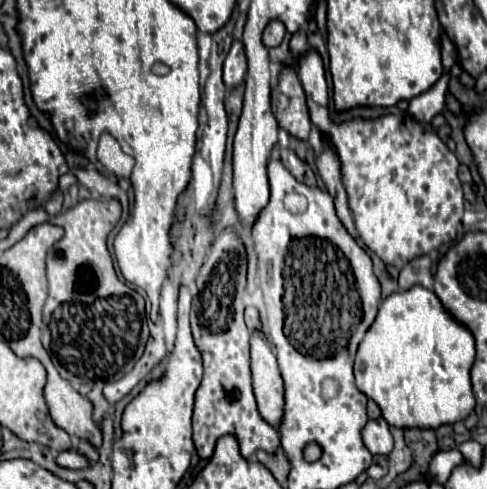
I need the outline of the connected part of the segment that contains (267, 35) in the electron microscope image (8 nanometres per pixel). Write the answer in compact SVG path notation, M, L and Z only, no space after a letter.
M271 20L263 32L263 44L267 48L273 48L273 46L279 46L281 40L285 36L285 26L281 26L279 20Z

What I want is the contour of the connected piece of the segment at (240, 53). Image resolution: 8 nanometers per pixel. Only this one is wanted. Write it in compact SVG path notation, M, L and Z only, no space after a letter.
M233 42L227 58L225 58L225 64L223 64L223 82L229 90L237 88L243 78L245 78L245 72L247 72L247 58L245 58L245 50L243 50L243 44L241 42Z

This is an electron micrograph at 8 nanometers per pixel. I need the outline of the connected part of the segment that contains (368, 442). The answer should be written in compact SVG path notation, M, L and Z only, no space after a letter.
M385 418L369 420L363 428L363 442L371 454L389 454L393 450L393 436Z

